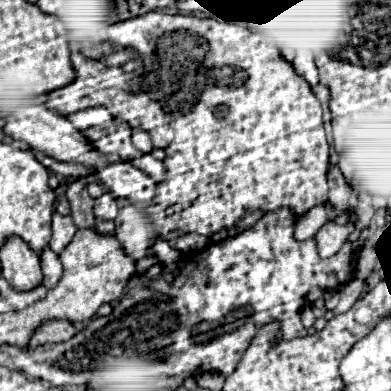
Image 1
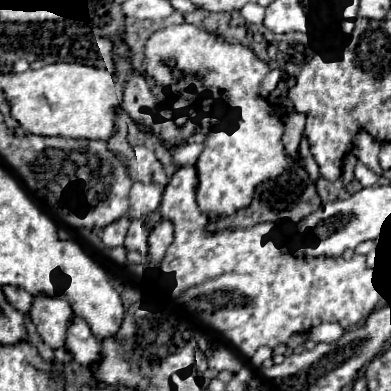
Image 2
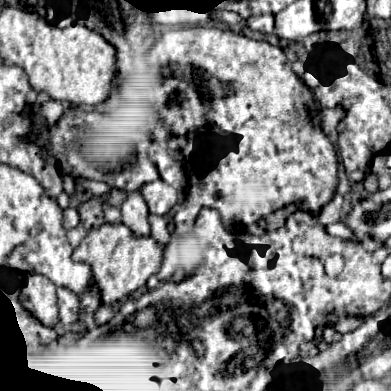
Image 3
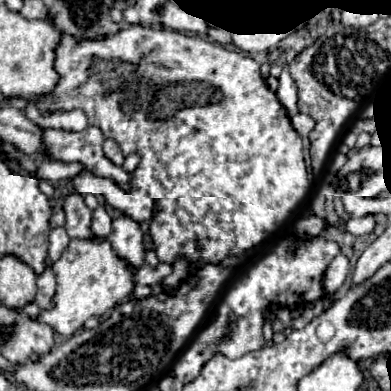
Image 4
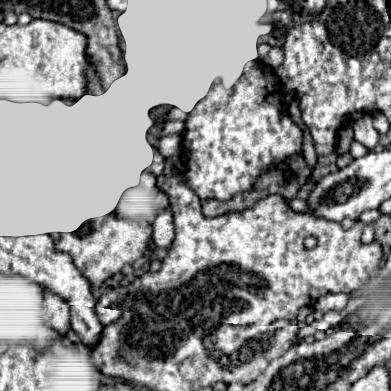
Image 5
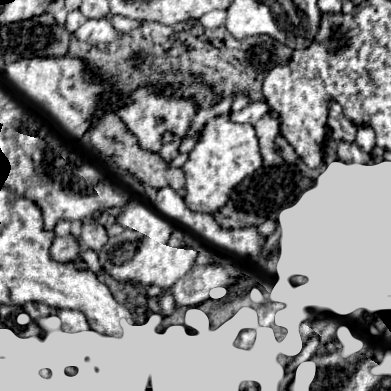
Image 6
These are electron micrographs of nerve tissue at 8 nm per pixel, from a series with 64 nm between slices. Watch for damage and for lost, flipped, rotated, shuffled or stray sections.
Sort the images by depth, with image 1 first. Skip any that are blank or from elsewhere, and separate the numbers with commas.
1, 4, 3, 5, 2, 6

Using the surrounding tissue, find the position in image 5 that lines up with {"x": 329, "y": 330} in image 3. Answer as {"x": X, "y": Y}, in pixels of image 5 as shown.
{"x": 310, "y": 307}

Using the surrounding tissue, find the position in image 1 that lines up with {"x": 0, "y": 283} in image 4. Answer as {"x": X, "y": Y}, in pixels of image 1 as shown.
{"x": 8, "y": 277}

